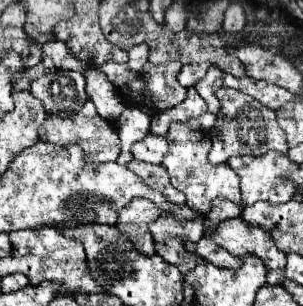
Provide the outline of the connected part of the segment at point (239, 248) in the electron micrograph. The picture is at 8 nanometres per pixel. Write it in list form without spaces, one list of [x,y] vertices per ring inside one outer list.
[[[244,219],[222,221],[212,233],[204,233],[206,239],[212,239],[228,253],[236,257],[258,255],[266,269],[280,269],[286,263],[286,255],[276,249],[272,237],[258,225],[250,225]]]

